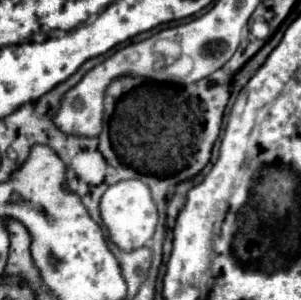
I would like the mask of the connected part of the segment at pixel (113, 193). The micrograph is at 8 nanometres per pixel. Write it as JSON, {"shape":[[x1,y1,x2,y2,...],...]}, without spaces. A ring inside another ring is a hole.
{"shape":[[123,180,107,188,101,198,101,218,103,224,109,228,109,238,123,250,135,250,147,246,153,238,157,226,157,206,151,198,149,186,141,180]]}

